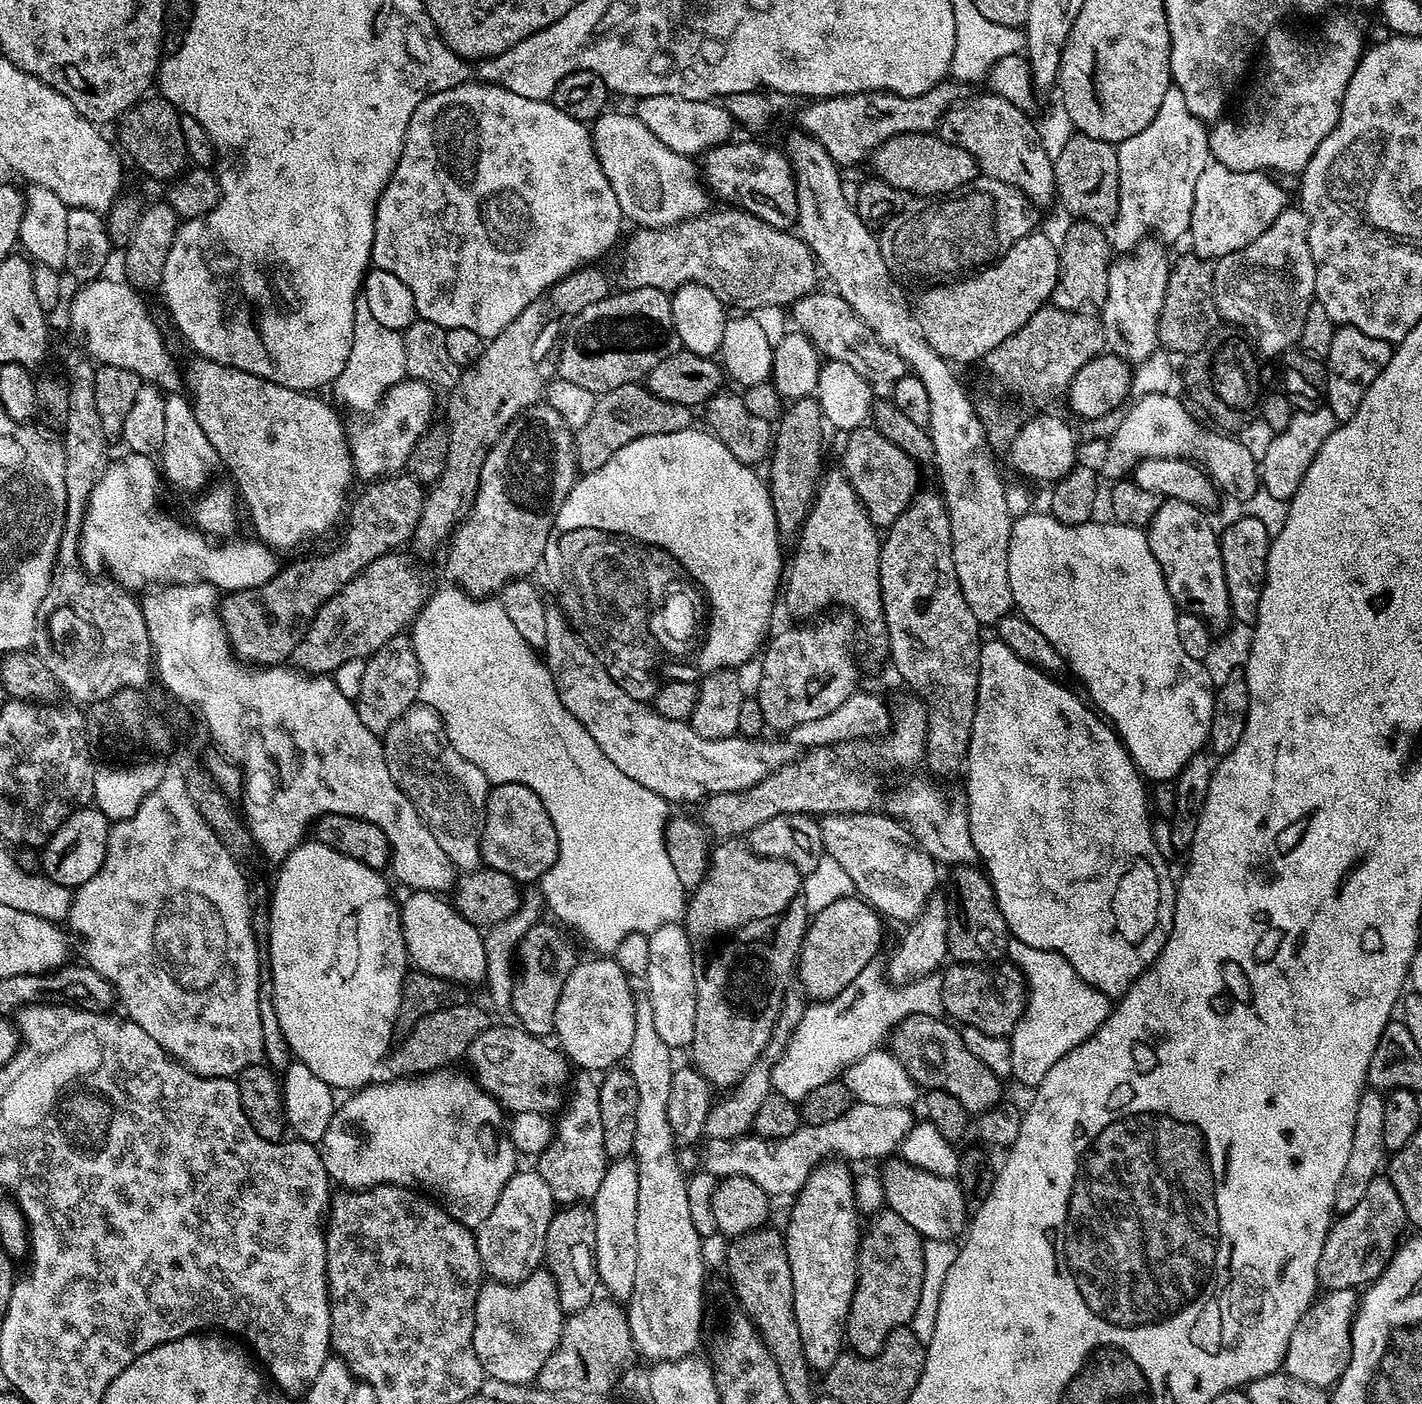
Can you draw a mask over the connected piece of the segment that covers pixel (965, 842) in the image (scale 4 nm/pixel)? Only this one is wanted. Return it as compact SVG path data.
M912 780L889 798L886 812L901 821L922 850L941 865L972 864L977 859L976 847L970 836L966 804L961 797L959 800L956 796L947 796L928 780Z

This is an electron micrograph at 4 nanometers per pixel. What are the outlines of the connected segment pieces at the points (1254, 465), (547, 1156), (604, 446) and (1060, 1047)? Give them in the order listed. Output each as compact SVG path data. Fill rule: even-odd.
M1172 392L1144 395L1135 401L1136 404L1133 407L1130 406L1127 409L1127 414L1123 423L1121 423L1121 427L1106 442L1106 454L1102 468L1100 467L1101 473L1110 477L1110 480L1118 480L1125 477L1135 467L1137 461L1146 457L1178 457L1180 459L1189 459L1202 465L1215 482L1222 484L1223 491L1226 494L1228 492L1237 502L1243 502L1251 498L1260 488L1260 466L1258 461L1250 454L1250 450L1243 446L1240 440L1233 435L1211 427L1208 427L1209 429L1204 428L1192 416L1185 404L1174 395L1175 393Z
M591 1075L575 1077L574 1087L566 1107L559 1113L554 1124L554 1139L538 1157L540 1176L549 1184L555 1203L560 1206L591 1202L606 1178L610 1163L606 1146L603 1145L603 1126L599 1109L600 1085Z
M643 383L623 384L614 390L603 393L594 406L594 414L575 433L576 466L581 473L593 472L602 466L626 442L634 442L643 436L654 434L678 434L678 430L693 427L693 409L682 406L678 402L666 402L666 398L658 398Z
M1009 939L1007 959L1025 976L1028 1002L1018 1026L1012 1031L1013 1079L1035 1088L1050 1067L1096 1032L1112 1009L1111 999L1080 979L1064 956L1057 952L1038 954L1034 947Z

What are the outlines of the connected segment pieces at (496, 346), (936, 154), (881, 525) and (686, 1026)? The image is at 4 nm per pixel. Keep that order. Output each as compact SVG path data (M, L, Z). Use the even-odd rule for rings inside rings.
M585 266L572 272L564 280L542 293L506 330L491 337L485 343L484 352L473 364L465 367L460 373L460 381L447 393L448 396L448 453L446 454L446 470L442 470L442 478L427 489L421 520L417 524L414 545L420 552L432 552L440 543L451 537L458 525L468 517L468 509L476 500L478 478L482 470L482 462L486 458L488 449L496 443L509 424L526 408L537 403L538 397L548 387L548 381L554 376L554 361L558 356L558 345L572 319L586 310L594 302L598 302L610 292L608 276L600 266Z
M907 132L901 136L890 138L881 148L872 153L870 164L876 167L875 175L879 179L885 180L890 186L900 188L913 197L924 196L920 198L935 198L941 194L953 192L966 186L971 180L975 180L978 175L976 160L965 148L946 142L938 134L926 132Z
M874 426L854 428L847 433L845 440L848 441L844 444L844 465L842 465L842 471L848 477L848 481L854 486L854 490L858 494L858 498L862 502L862 506L872 523L876 525L877 529L886 530L910 506L910 502L915 499L917 491L921 487L921 469L906 453L898 450L898 446L894 446L894 442L887 440Z
M681 923L667 924L659 927L658 930L649 933L648 954L646 956L646 994L651 998L651 1005L654 1009L654 1022L658 1034L666 1042L668 1047L678 1050L680 1046L689 1047L694 1036L694 1026L697 1024L697 980L698 966L694 958L694 945L691 937L681 927Z

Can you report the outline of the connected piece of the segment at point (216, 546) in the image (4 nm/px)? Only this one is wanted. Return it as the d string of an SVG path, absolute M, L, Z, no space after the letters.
M129 451L121 460L114 459L97 478L96 485L88 498L84 523L81 526L79 543L79 563L85 569L105 568L119 587L125 590L147 589L149 586L173 586L178 584L212 584L221 593L250 590L270 582L280 571L281 561L276 561L277 553L259 539L213 542L199 528L183 524L160 509L160 484L162 476L151 455Z

